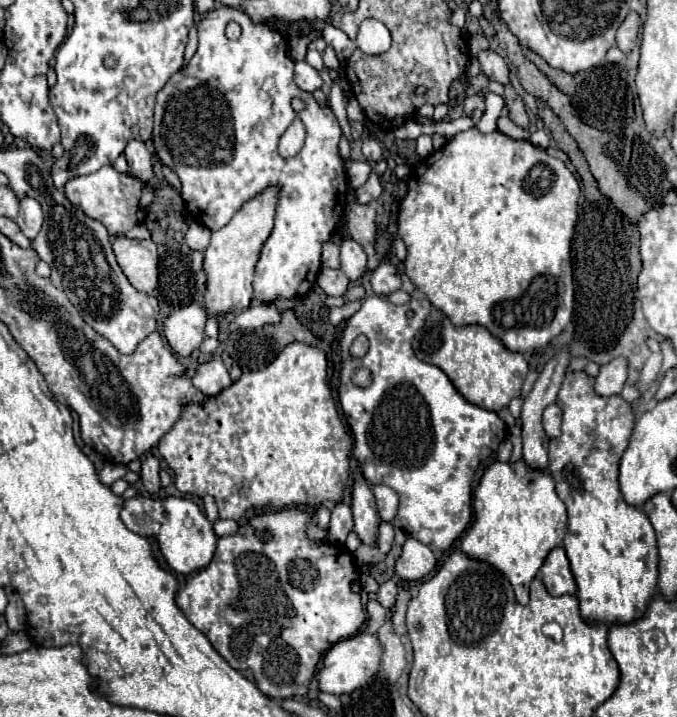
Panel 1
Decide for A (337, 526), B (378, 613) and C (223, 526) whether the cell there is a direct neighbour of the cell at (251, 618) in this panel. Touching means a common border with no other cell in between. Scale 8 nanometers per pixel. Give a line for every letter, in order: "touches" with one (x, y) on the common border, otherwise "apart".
A: touches (334, 543)
B: touches (367, 617)
C: touches (230, 534)

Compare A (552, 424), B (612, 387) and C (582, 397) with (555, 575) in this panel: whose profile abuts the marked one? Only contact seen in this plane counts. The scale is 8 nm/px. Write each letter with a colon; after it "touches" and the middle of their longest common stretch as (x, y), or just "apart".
A: apart
B: apart
C: touches (570, 567)

